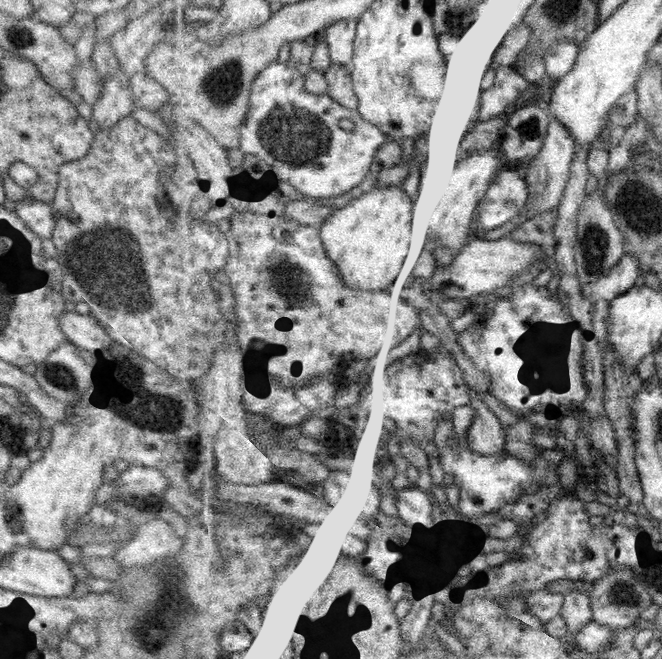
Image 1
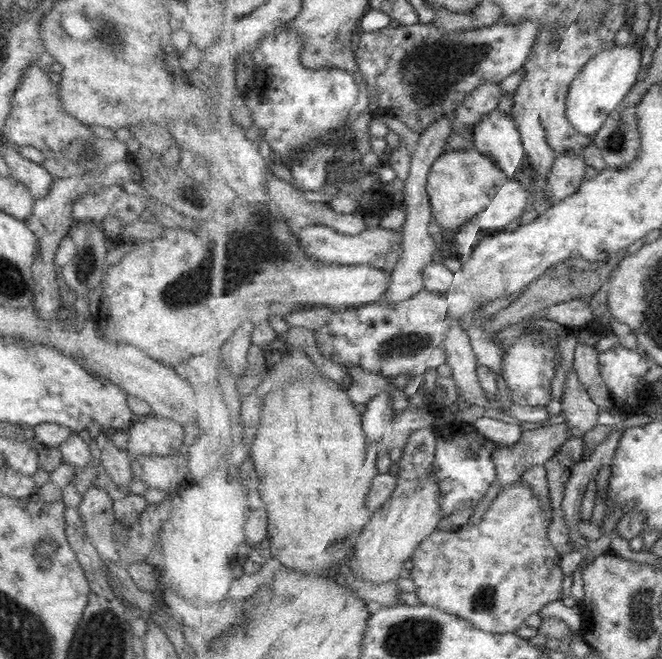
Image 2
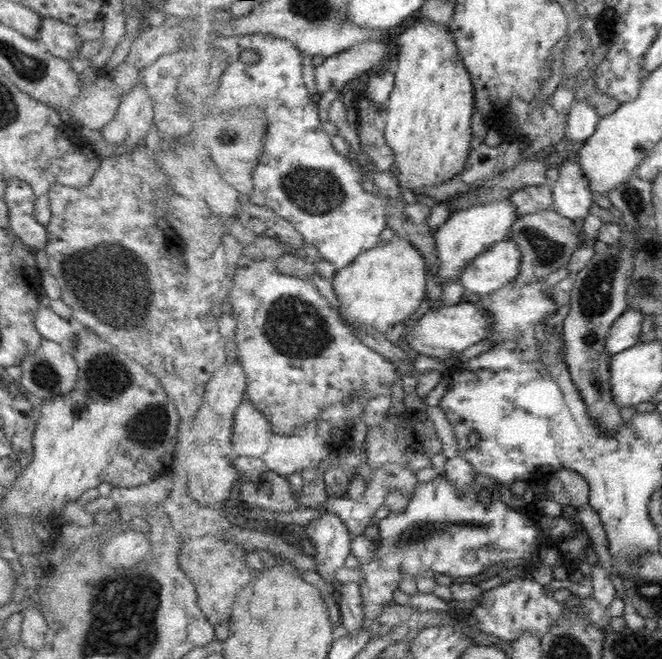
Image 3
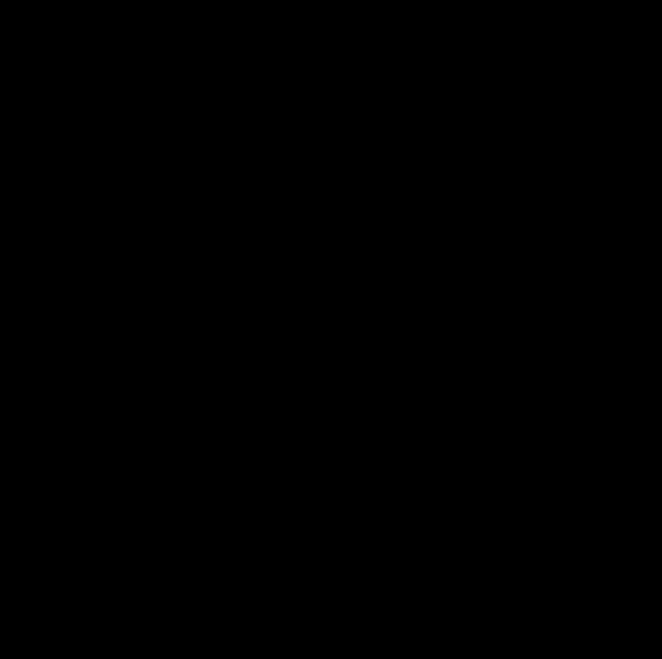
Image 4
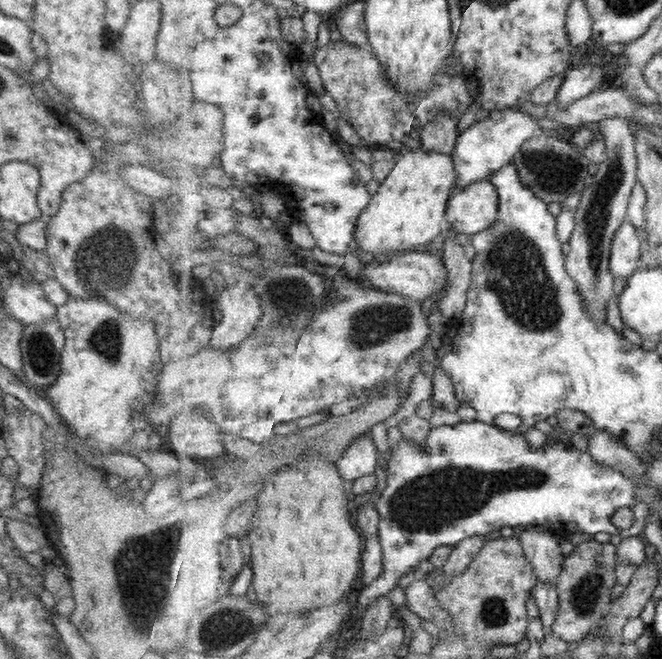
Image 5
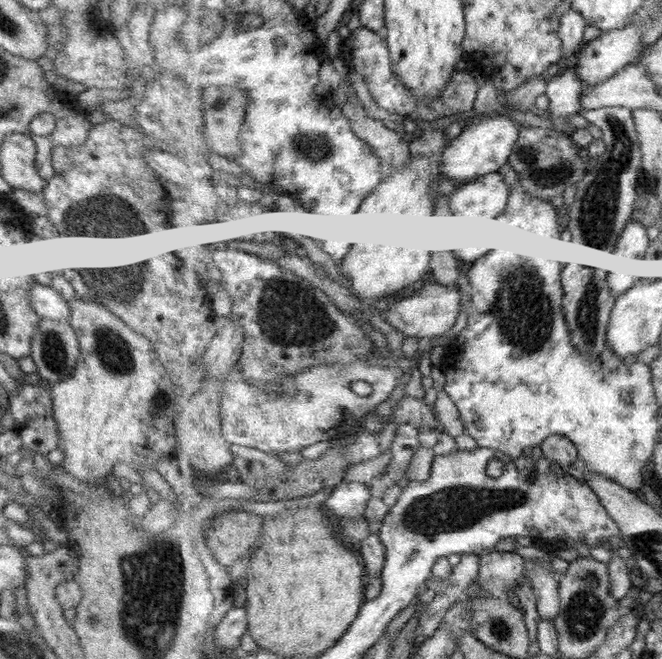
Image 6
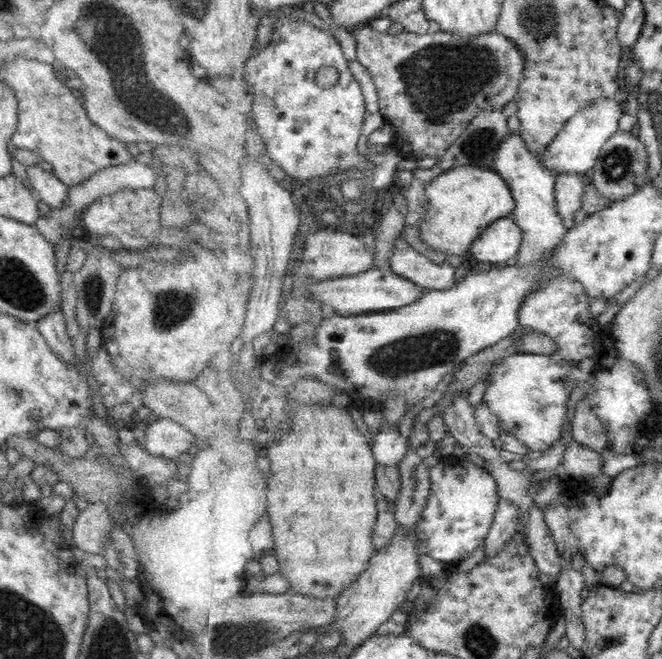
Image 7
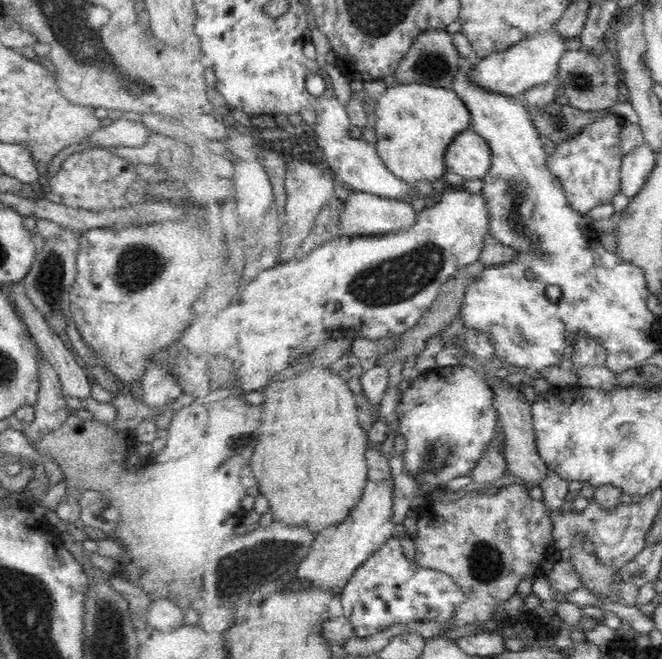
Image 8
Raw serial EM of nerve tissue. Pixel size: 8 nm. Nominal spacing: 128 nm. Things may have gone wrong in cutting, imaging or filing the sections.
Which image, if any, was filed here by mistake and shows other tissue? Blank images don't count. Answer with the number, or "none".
none

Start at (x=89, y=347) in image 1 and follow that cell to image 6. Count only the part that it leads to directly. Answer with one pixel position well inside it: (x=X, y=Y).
(x=46, y=303)

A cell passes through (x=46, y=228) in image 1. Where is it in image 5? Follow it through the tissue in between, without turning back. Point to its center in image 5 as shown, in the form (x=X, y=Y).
(x=15, y=184)

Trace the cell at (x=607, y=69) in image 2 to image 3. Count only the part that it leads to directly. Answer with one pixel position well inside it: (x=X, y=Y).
(x=471, y=232)

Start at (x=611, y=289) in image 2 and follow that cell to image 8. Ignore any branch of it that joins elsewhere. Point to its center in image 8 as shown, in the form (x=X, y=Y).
(x=642, y=239)

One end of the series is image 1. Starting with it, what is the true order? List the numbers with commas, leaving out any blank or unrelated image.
1, 3, 6, 5, 8, 7, 2

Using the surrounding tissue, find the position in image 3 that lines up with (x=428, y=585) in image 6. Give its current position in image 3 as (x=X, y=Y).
(x=396, y=618)

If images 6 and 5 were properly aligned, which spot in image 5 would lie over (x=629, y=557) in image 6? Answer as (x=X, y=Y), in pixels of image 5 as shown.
(x=639, y=537)

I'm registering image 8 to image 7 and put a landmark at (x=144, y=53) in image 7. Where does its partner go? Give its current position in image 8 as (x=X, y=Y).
(x=101, y=22)

